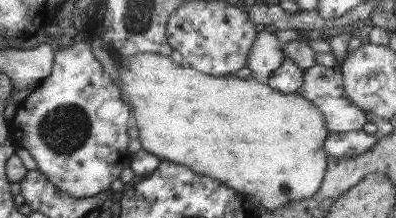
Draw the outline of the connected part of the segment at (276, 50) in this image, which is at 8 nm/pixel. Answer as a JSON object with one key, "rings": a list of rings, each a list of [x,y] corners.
{"rings":[[[262,30],[251,42],[246,68],[250,77],[264,83],[283,62],[283,43],[274,34]]]}

